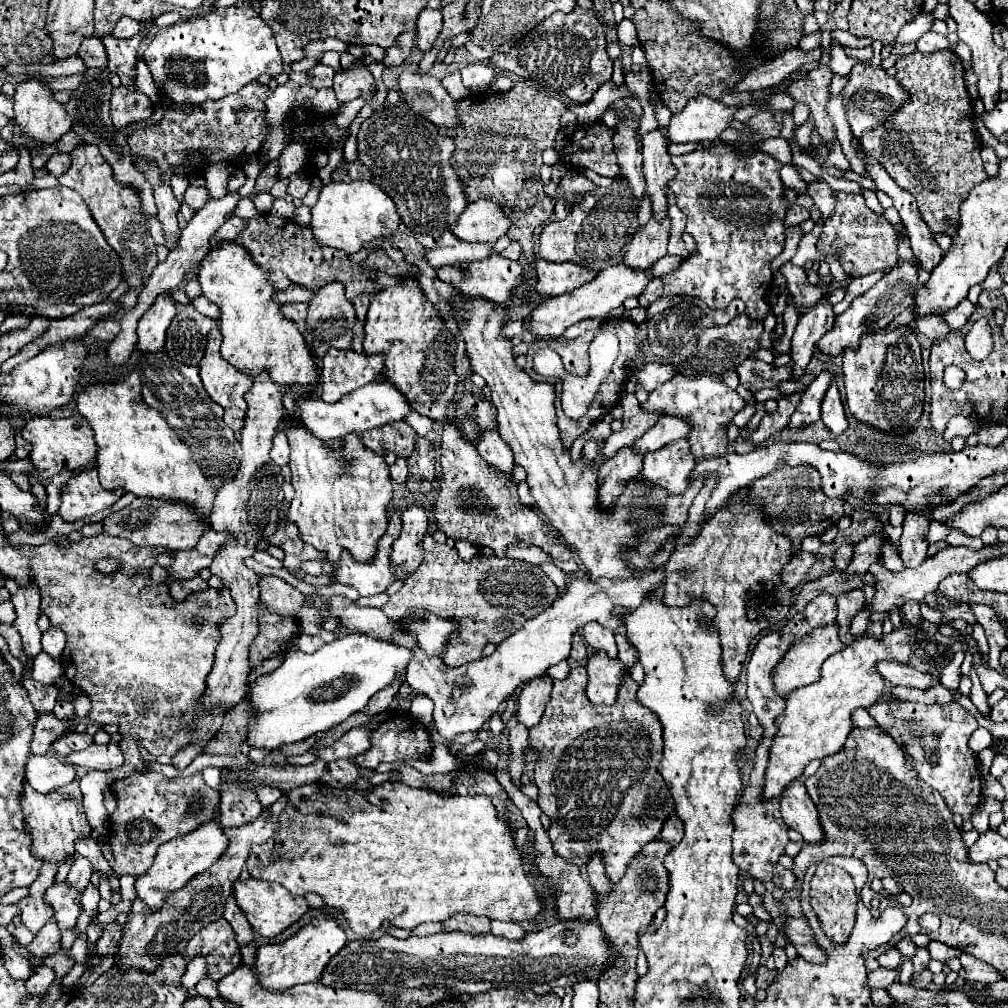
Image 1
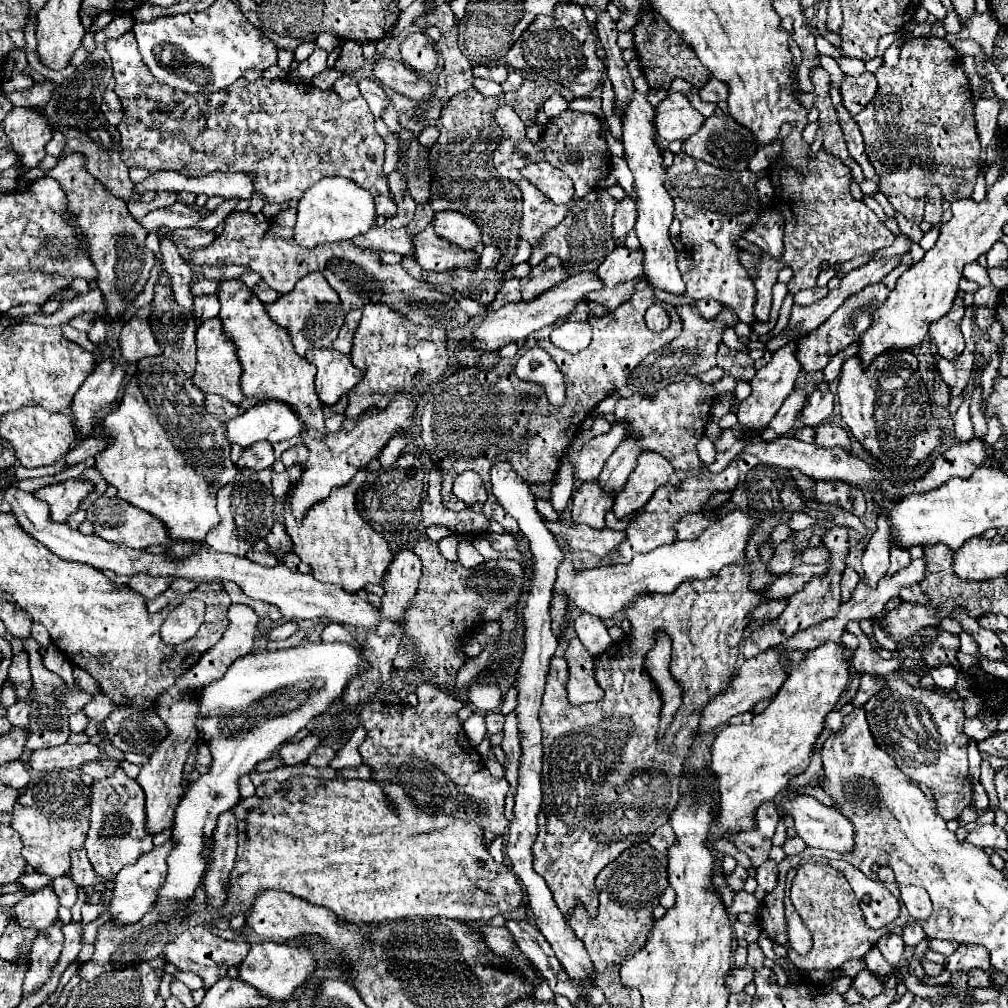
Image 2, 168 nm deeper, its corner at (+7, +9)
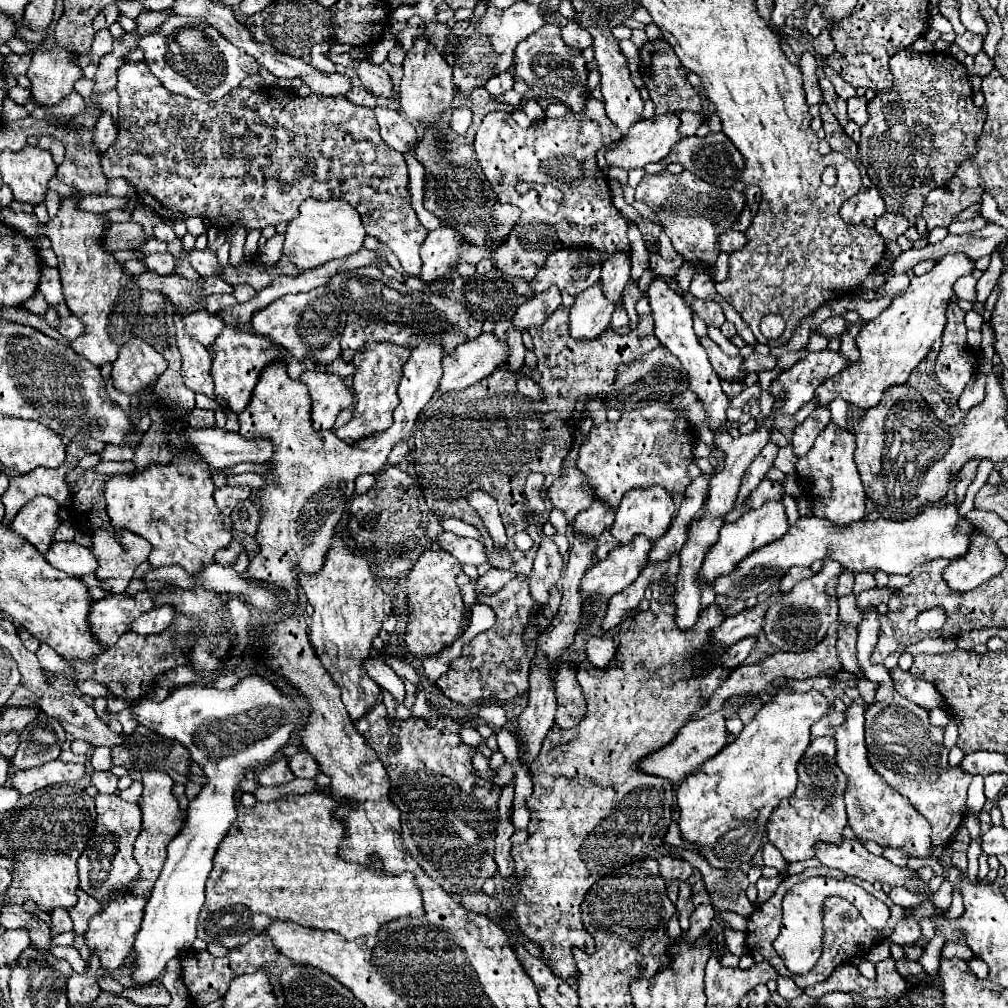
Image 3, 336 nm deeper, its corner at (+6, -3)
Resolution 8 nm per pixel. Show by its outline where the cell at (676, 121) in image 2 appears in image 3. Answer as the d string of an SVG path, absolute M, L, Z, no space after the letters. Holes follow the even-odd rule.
M653 115L651 119L635 123L629 129L629 133L617 141L615 149L607 149L605 159L607 159L607 163L611 167L621 167L625 171L629 171L629 169L643 169L647 163L661 161L663 157L667 157L667 153L671 151L671 145L675 145L675 141L681 139L677 129L679 129L679 117Z

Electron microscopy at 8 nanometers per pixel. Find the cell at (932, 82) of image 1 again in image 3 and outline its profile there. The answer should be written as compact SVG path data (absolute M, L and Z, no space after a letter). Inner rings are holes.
M907 49L889 61L895 77L891 93L877 93L869 103L869 121L861 127L859 155L869 179L887 203L887 211L905 215L913 225L929 191L947 185L955 165L971 153L971 141L985 123L985 107L975 107L963 63L949 51L919 53Z

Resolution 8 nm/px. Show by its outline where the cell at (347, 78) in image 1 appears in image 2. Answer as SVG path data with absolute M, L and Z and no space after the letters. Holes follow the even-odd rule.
M360 79L358 89L360 89L362 97L368 101L368 107L374 113L374 117L380 117L382 109L390 103L390 99L384 93L384 89L374 79Z

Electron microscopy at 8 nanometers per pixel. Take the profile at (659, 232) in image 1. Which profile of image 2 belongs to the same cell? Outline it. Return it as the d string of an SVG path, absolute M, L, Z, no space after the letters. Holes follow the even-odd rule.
M618 245L598 267L598 277L604 281L606 287L614 287L626 279L636 279L642 275L644 251L630 249L626 245Z

